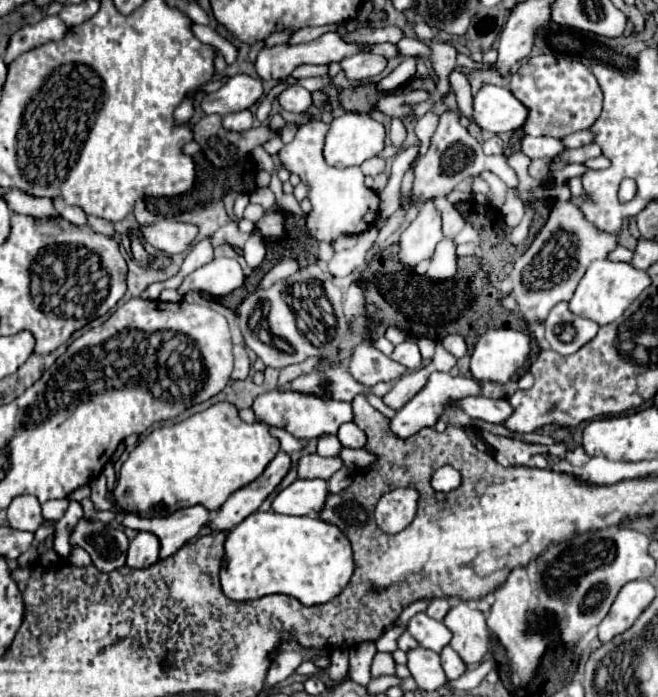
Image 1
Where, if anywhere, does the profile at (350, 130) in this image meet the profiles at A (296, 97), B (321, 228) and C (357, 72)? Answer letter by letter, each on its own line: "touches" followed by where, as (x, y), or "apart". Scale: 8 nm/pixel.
A: apart
B: touches (325, 159)
C: apart

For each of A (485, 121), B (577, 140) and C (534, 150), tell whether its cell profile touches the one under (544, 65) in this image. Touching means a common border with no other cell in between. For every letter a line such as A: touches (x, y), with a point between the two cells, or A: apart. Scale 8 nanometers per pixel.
A: touches (521, 104)
B: touches (573, 132)
C: touches (540, 135)

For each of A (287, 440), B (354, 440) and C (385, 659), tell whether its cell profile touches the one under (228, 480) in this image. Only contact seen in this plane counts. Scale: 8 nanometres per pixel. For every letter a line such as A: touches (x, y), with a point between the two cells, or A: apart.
A: touches (275, 438)
B: apart
C: apart

